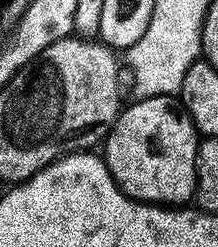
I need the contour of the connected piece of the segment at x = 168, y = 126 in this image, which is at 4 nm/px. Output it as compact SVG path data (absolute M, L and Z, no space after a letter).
M177 97L168 98L143 98L133 103L135 106L127 105L119 116L118 122L110 131L109 138L104 143L104 161L107 168L112 172L112 176L116 180L116 184L126 193L129 198L134 198L138 202L148 202L151 206L164 206L167 208L182 208L187 204L195 201L198 193L198 148L200 145L200 135L198 129L192 124L192 120L188 116L188 112L182 106L181 101Z

